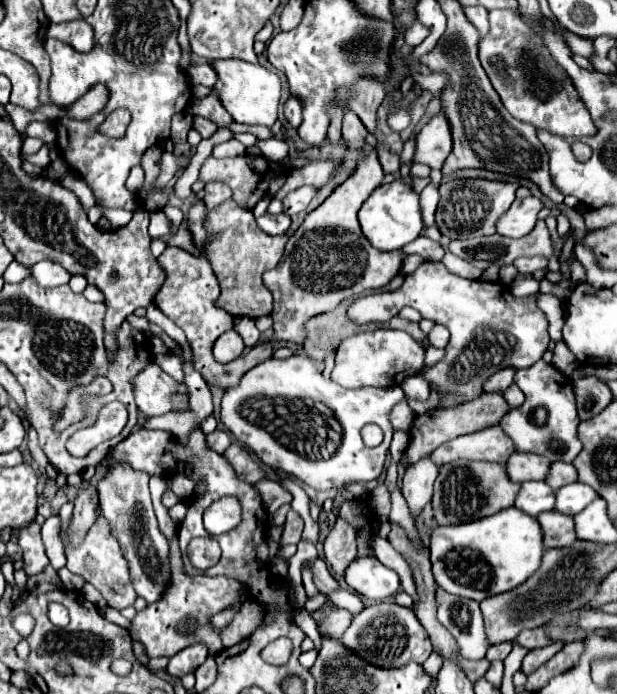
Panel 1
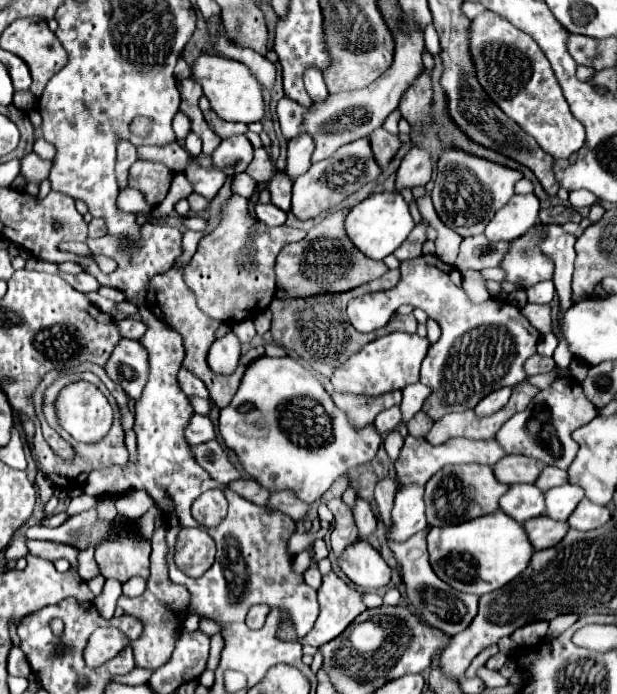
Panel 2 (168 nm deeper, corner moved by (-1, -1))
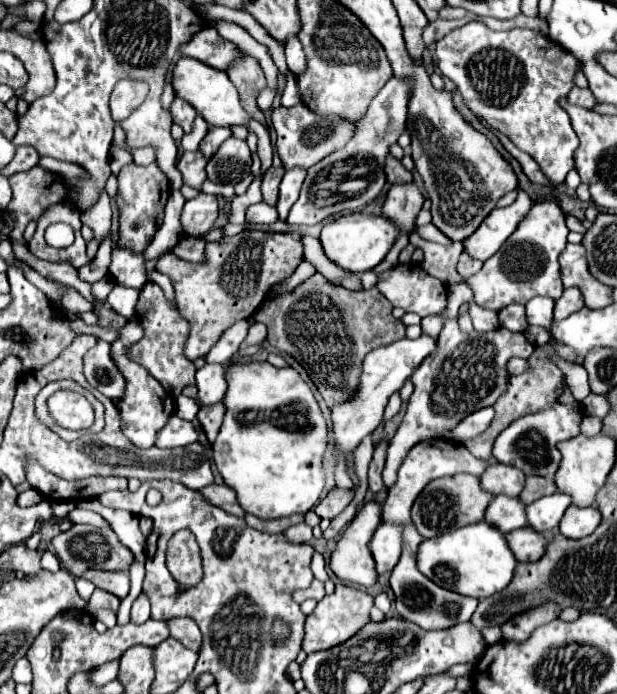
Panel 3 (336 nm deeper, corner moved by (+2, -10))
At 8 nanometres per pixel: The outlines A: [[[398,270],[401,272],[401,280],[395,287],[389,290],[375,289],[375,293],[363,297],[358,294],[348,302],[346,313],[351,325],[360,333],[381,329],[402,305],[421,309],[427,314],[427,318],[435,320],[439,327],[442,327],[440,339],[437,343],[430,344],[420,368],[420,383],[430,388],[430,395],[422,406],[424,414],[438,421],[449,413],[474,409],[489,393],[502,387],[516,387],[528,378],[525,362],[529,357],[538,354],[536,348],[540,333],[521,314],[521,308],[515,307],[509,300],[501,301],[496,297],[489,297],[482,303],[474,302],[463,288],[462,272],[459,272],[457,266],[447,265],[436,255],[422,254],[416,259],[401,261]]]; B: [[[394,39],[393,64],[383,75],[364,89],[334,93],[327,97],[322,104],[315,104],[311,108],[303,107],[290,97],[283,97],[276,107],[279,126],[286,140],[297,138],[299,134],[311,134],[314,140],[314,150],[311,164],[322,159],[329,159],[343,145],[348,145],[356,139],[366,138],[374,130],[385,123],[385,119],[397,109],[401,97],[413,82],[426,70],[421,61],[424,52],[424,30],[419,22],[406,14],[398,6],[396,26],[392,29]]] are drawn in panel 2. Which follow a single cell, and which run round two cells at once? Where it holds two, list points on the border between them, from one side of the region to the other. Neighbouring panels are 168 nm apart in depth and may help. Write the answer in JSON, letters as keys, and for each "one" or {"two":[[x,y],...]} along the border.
{"A":"one","B":"one"}

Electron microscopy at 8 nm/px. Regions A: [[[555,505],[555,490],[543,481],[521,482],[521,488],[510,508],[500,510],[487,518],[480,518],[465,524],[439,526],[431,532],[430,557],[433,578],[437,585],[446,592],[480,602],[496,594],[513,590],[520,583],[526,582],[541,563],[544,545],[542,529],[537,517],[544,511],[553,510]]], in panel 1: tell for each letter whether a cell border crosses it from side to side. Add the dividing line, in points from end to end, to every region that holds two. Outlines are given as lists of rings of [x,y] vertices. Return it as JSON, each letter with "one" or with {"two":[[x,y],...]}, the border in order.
{"A":{"two":[[512,505],[524,511],[536,518]]}}

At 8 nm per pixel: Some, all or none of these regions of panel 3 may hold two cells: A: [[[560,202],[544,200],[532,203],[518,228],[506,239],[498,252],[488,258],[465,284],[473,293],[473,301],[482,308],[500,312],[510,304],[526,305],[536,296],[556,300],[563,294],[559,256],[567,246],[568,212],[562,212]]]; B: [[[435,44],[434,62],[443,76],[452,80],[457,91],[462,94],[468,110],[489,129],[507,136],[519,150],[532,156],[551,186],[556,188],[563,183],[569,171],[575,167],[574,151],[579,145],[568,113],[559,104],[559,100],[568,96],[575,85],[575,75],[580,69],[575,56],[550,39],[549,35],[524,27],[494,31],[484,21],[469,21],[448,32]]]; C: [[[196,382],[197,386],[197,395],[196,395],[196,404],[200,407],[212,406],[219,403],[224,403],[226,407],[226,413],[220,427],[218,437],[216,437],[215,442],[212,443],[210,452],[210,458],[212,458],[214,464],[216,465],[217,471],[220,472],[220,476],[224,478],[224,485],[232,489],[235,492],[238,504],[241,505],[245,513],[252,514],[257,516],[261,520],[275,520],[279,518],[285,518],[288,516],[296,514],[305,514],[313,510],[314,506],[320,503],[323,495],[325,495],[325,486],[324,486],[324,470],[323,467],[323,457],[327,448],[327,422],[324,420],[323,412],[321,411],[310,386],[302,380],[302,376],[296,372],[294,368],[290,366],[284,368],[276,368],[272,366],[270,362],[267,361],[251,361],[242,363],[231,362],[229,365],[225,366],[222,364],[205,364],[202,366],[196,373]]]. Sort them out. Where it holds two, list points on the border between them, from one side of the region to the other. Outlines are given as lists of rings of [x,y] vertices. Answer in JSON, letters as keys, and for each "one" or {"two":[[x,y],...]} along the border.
{"A":"one","B":"one","C":{"two":[[226,366],[224,368],[226,389],[222,399],[223,402]]}}

